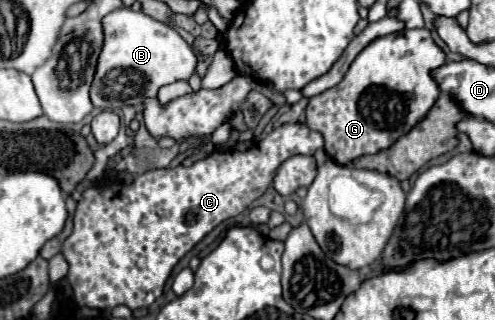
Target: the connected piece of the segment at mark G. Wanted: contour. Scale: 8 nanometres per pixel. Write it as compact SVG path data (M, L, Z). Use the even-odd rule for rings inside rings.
M426 27L376 37L360 51L336 87L308 101L306 125L322 133L324 151L340 165L352 165L358 157L386 151L434 107L442 91L432 71L446 63L446 53Z

